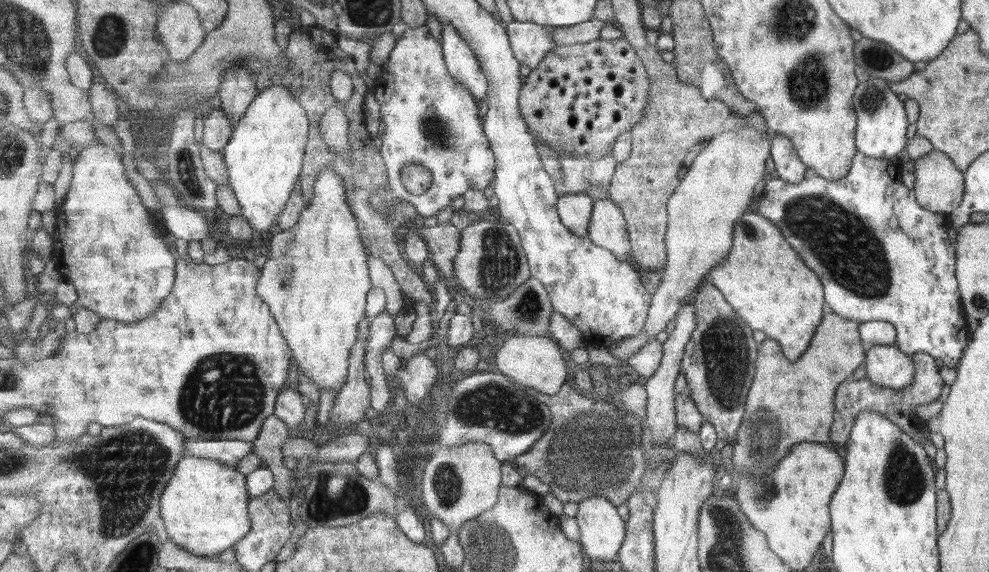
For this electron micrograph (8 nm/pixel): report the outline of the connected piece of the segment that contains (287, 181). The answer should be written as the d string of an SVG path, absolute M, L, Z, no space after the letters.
M286 85L259 93L224 150L231 185L255 230L268 232L279 224L294 192L300 187L310 144L311 120L306 107Z

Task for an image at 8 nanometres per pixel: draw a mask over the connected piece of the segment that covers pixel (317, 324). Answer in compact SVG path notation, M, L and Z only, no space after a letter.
M327 169L321 173L316 184L316 198L312 202L309 202L308 208L302 212L300 222L294 228L290 231L283 230L272 238L269 254L270 257L263 267L258 293L270 304L274 316L278 316L278 322L282 324L280 328L282 328L282 332L284 332L285 337L289 340L290 348L293 348L304 375L314 380L314 383L321 389L321 392L322 389L328 389L329 392L339 394L341 389L345 388L345 384L349 382L353 348L356 346L358 340L360 340L360 326L366 320L370 291L375 286L372 276L370 276L371 255L369 254L368 248L366 248L364 238L362 238L360 220L354 214L352 206L348 204L348 198L346 198L346 182L344 182L344 178L338 172L335 172L333 169Z

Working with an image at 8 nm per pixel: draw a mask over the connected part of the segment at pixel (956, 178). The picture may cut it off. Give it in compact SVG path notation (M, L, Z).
M932 149L914 162L915 199L922 208L949 214L964 194L964 173L944 153Z

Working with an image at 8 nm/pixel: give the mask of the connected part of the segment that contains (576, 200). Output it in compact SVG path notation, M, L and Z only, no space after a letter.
M588 193L561 195L559 199L559 212L564 224L578 236L589 238L595 201Z

